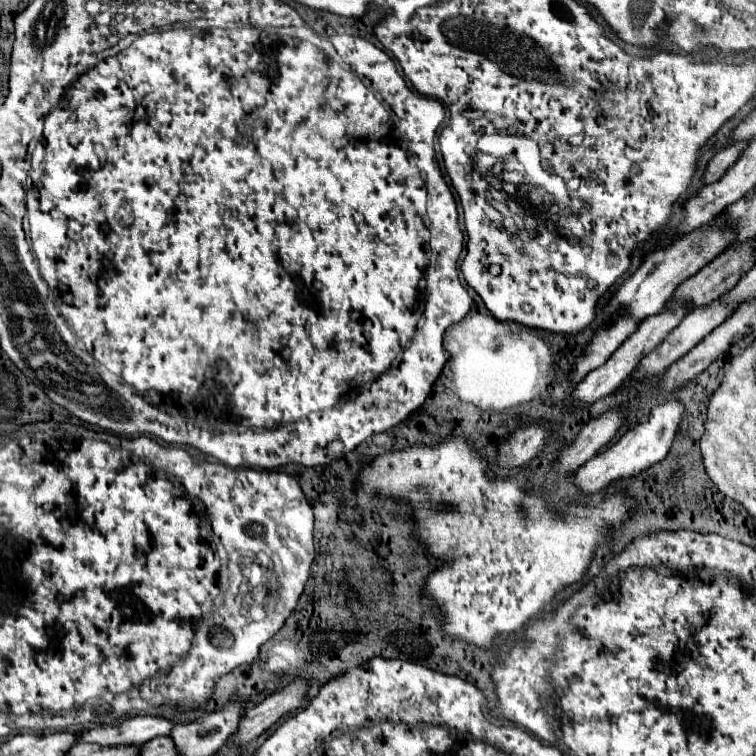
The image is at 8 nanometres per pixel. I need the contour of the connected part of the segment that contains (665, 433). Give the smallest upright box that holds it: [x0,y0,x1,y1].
[575,399,685,493]

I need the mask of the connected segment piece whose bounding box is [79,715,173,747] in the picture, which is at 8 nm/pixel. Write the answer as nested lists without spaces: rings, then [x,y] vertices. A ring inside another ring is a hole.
[[[131,717],[123,721],[117,727],[99,727],[99,729],[87,729],[83,731],[81,743],[99,743],[103,747],[113,747],[113,745],[125,745],[125,743],[135,743],[135,747],[141,747],[153,737],[159,735],[169,735],[173,723],[163,719],[163,717]]]

